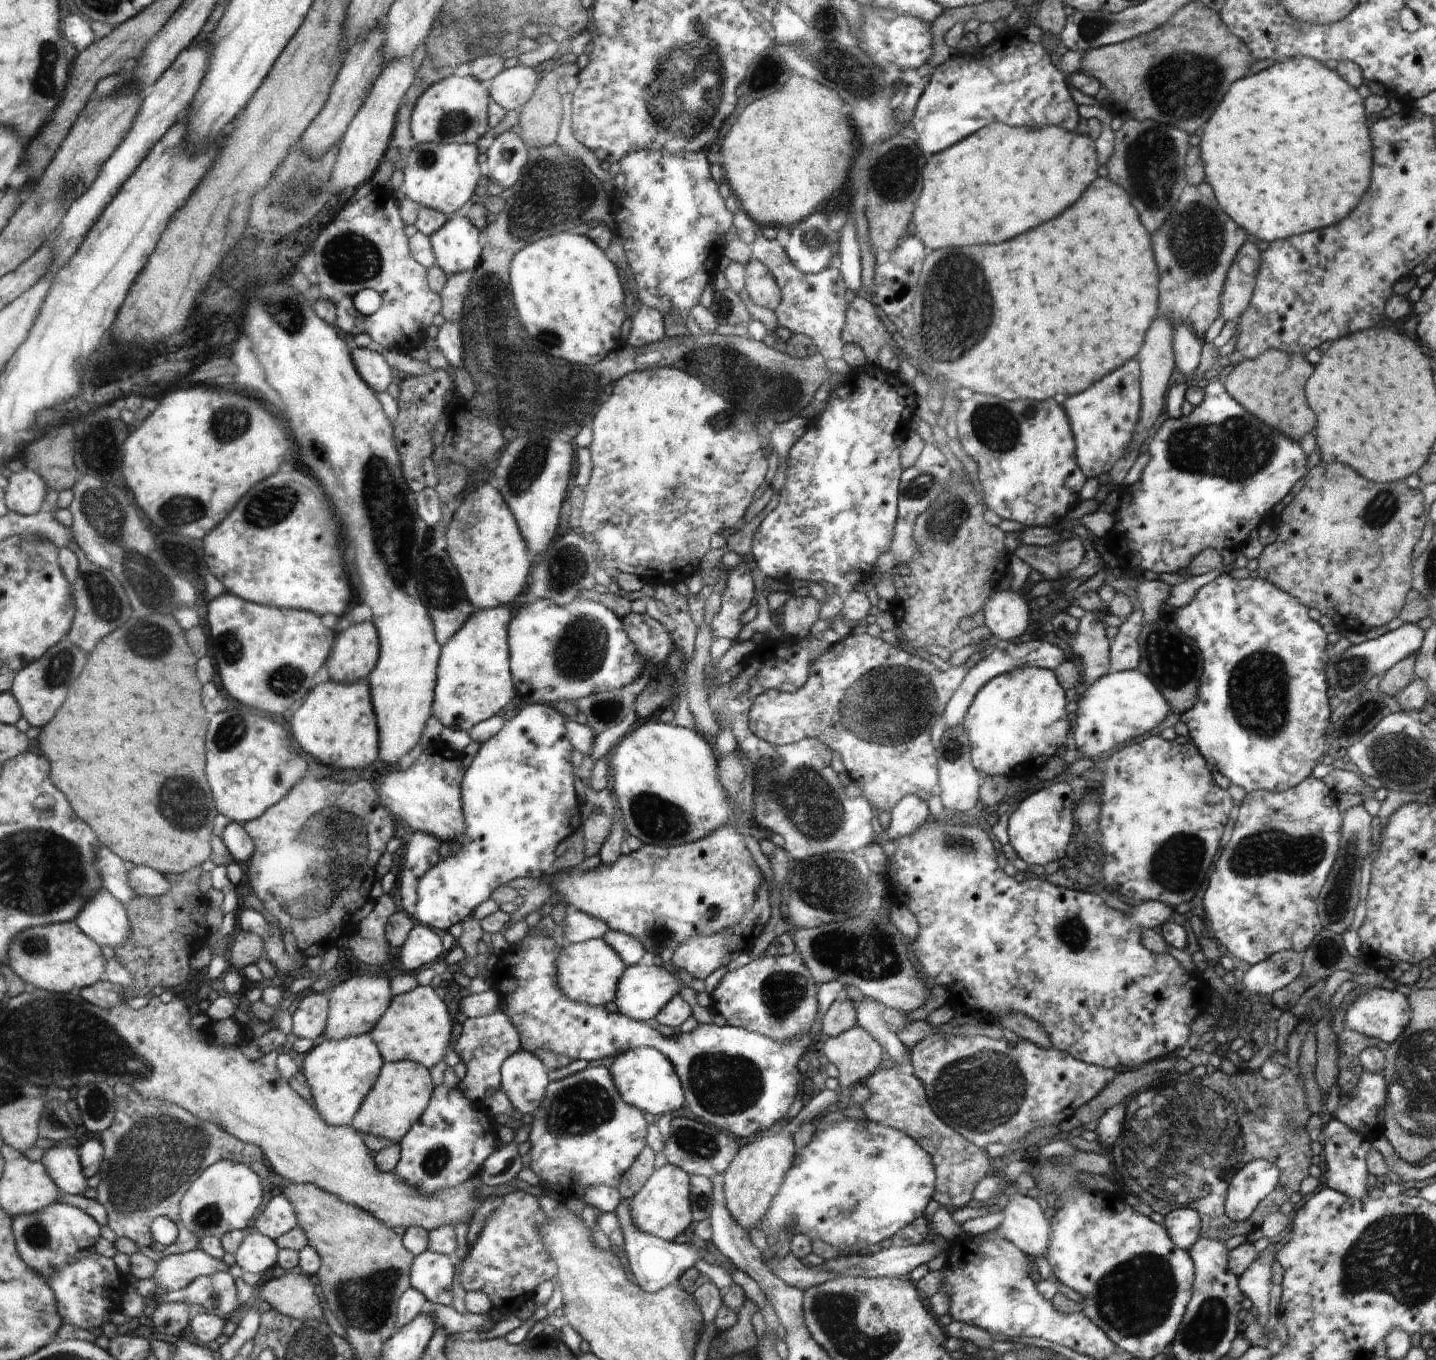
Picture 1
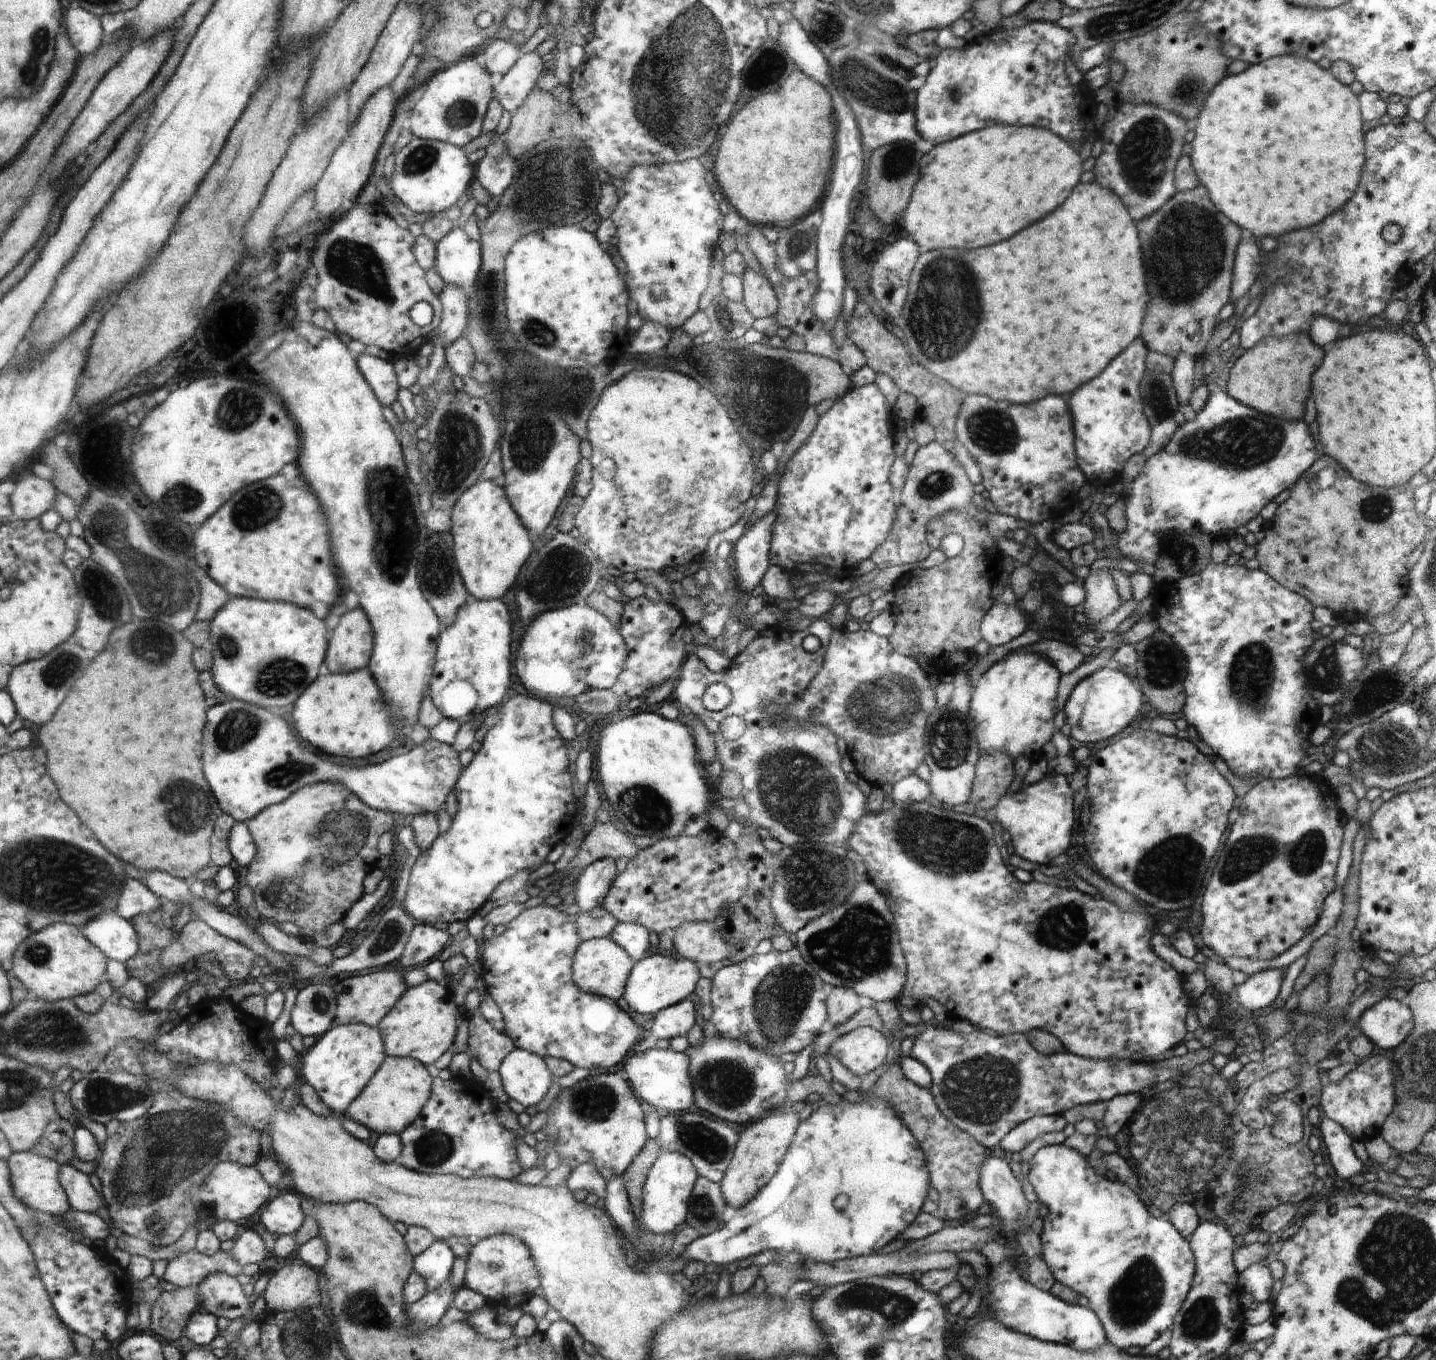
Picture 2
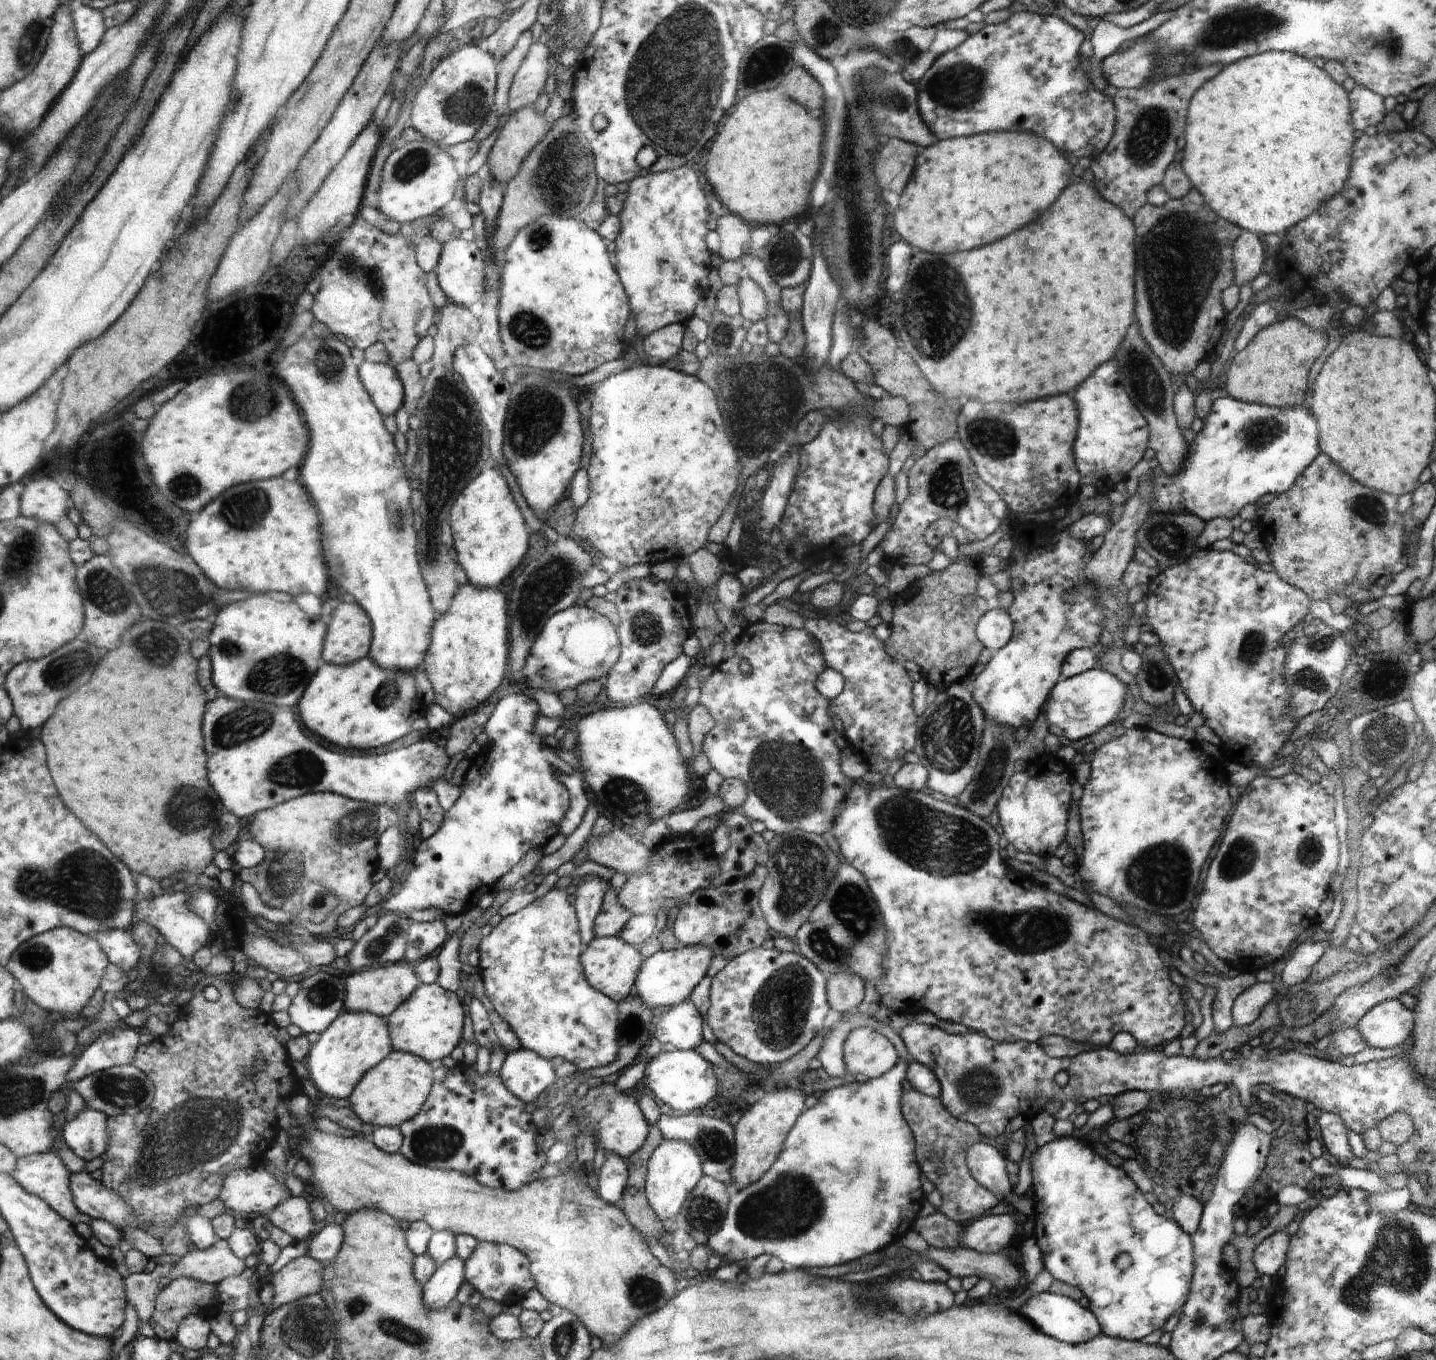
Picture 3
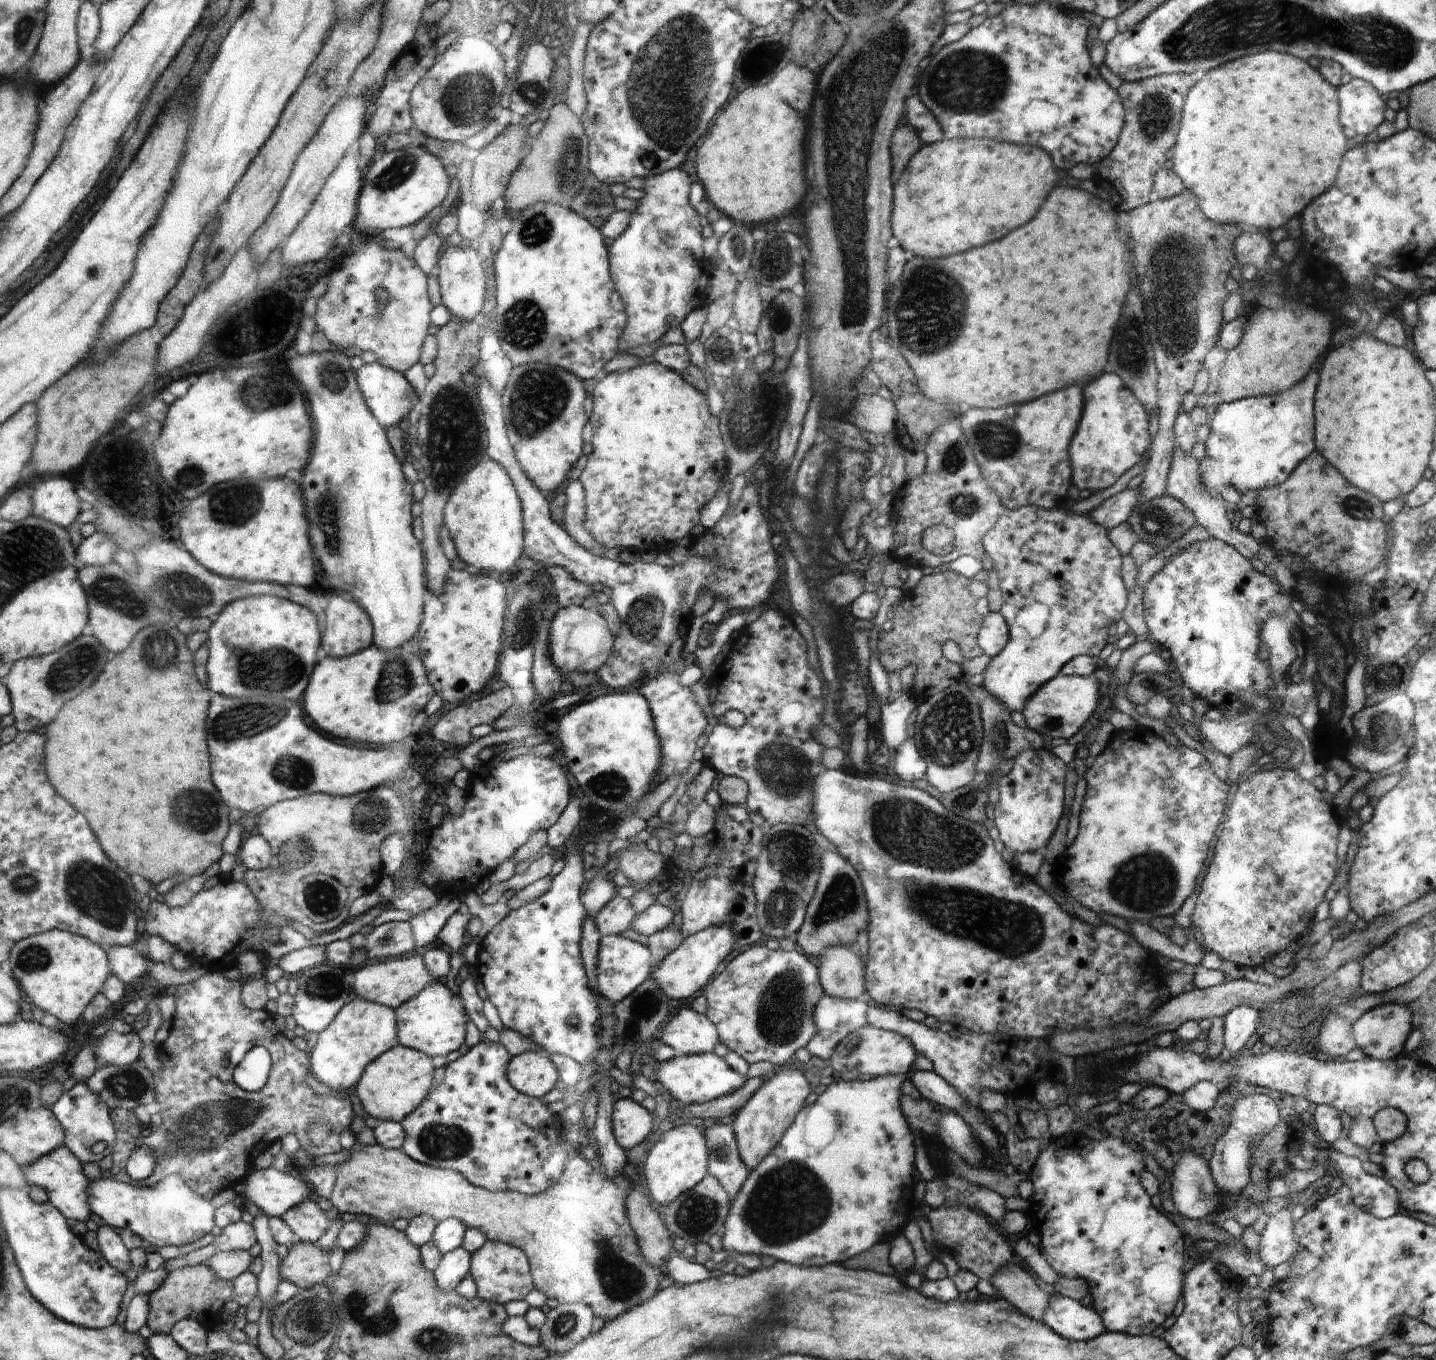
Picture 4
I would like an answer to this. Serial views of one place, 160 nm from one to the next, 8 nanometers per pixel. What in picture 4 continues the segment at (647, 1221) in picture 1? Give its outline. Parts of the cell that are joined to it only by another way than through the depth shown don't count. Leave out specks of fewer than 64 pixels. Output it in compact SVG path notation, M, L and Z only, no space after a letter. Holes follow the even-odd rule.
M686 1121L681 1126L662 1134L652 1146L648 1158L643 1164L644 1178L648 1182L650 1198L658 1208L669 1205L687 1190L692 1190L708 1174L709 1150L705 1139L705 1130L701 1124Z

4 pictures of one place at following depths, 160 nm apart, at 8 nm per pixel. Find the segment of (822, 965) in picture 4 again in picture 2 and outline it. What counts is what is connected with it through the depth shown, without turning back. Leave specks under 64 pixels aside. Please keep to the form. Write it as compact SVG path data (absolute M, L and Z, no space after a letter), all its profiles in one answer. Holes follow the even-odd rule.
M832 987L829 996L829 1027L846 1023L861 1010L861 997L848 987Z

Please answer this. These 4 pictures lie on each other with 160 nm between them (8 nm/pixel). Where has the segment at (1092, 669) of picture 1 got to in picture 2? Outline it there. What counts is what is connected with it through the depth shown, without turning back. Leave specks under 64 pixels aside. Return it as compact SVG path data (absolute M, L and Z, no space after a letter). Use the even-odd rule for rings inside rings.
M1108 569L1092 571L1085 579L1086 598L1083 602L1088 624L1104 620L1114 614L1122 602Z

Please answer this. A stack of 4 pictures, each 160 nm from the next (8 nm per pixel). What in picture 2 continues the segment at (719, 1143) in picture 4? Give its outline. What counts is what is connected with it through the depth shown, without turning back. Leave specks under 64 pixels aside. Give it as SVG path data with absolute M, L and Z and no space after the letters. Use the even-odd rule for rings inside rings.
M697 1110L688 1113L668 1113L659 1120L657 1141L661 1150L685 1156L694 1165L698 1177L707 1178L716 1184L724 1178L738 1139L736 1127L726 1121L701 1115Z

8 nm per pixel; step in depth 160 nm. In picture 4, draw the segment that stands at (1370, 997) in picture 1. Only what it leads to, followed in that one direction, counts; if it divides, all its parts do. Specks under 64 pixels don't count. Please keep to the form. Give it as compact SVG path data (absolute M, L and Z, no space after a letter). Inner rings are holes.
M1388 1003L1371 1008L1352 1022L1355 1043L1364 1054L1386 1062L1405 1054L1404 1043L1413 1030L1412 1015L1416 1007Z

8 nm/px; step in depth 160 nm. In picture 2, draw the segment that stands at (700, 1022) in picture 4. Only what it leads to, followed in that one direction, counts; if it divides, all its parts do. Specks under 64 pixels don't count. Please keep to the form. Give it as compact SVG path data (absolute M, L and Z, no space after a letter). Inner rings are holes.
M689 998L658 1011L653 1018L654 1024L647 1033L650 1034L650 1040L648 1040L650 1046L654 1046L654 1042L658 1038L668 1038L670 1040L678 1035L686 1035L695 1024L697 1011L698 1008Z

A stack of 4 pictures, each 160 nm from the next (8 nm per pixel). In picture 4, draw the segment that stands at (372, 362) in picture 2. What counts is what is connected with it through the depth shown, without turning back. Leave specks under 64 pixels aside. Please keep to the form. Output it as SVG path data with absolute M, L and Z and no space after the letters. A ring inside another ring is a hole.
M380 363L365 364L358 369L358 384L362 384L362 392L366 392L366 400L370 400L370 408L374 408L374 416L383 427L392 427L408 417L408 413L419 402L419 394L409 383L405 373L395 371Z

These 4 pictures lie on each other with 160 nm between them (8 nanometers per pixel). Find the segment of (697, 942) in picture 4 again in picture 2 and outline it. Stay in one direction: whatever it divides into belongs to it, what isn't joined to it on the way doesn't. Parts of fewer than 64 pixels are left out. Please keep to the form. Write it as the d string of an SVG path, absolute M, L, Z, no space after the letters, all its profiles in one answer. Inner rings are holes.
M659 954L648 955L636 962L629 976L624 997L632 1011L656 1015L658 1011L688 998L687 996L696 991L701 977L700 969L693 960L682 957L678 960L672 956L664 957Z

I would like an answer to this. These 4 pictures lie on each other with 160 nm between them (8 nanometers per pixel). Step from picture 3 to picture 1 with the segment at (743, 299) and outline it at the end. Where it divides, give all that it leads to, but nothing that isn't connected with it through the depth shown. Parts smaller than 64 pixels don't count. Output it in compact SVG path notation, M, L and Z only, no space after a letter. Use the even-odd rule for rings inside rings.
M754 257L744 267L745 288L750 300L774 311L780 304L781 290L770 269Z

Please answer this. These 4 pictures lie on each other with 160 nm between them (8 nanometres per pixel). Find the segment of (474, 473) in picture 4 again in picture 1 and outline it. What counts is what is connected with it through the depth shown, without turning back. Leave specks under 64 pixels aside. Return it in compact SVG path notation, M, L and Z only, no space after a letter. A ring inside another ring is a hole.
M488 484L480 486L476 491L470 491L470 494L458 504L458 510L454 510L453 519L446 534L448 540L448 554L458 570L458 574L462 576L464 584L466 584L466 594L469 601L476 609L489 609L500 604L510 604L515 602L514 598L522 592L528 574L530 574L530 560L528 560L528 550L524 544L524 538L516 526L516 520L512 516L512 512L508 510L508 506L504 504L504 498L498 489Z

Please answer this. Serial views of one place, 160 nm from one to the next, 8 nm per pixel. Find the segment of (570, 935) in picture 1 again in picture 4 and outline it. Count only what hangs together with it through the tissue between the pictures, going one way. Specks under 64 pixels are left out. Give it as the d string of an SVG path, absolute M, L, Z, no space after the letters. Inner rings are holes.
M616 895L593 919L602 936L618 935L631 927L636 915L631 901Z

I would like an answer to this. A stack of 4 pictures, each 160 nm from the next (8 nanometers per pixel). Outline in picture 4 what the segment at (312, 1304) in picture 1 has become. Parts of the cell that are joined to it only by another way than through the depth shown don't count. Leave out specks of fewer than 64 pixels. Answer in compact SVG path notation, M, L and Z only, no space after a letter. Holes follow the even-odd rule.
M299 1240L281 1260L280 1274L300 1290L316 1287L316 1282L320 1284L330 1276L328 1251Z

